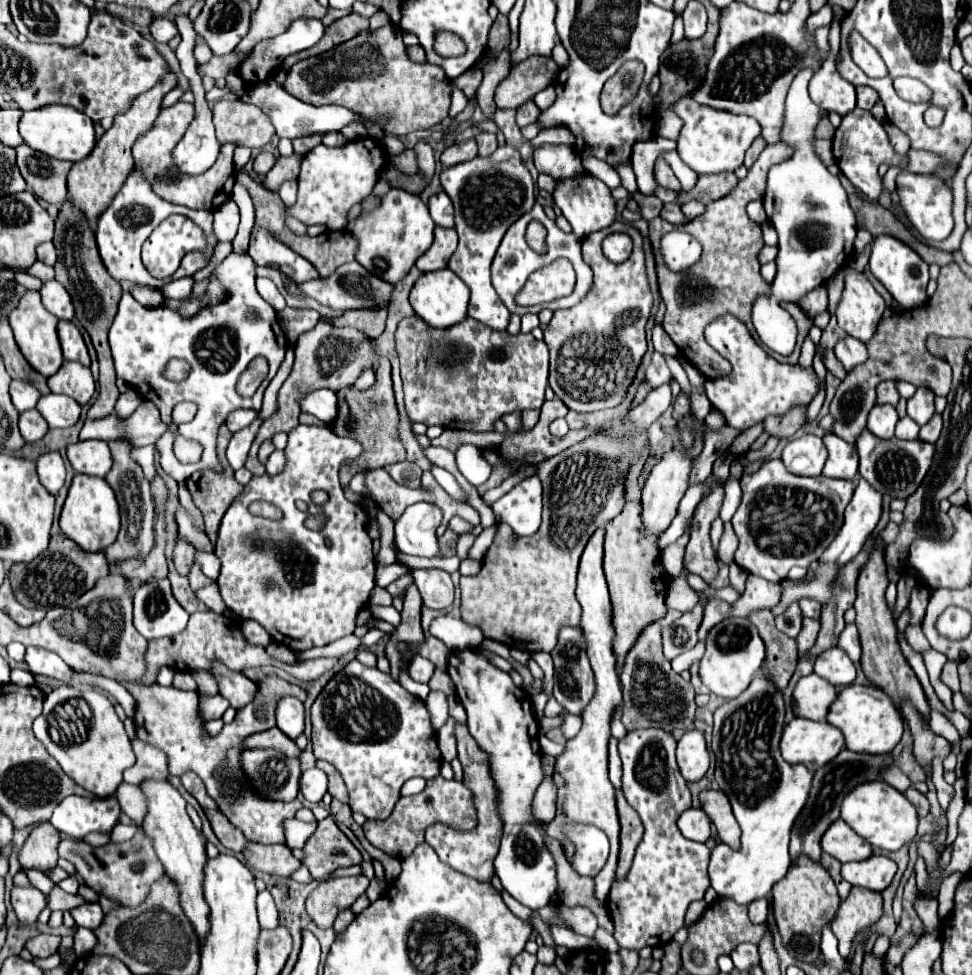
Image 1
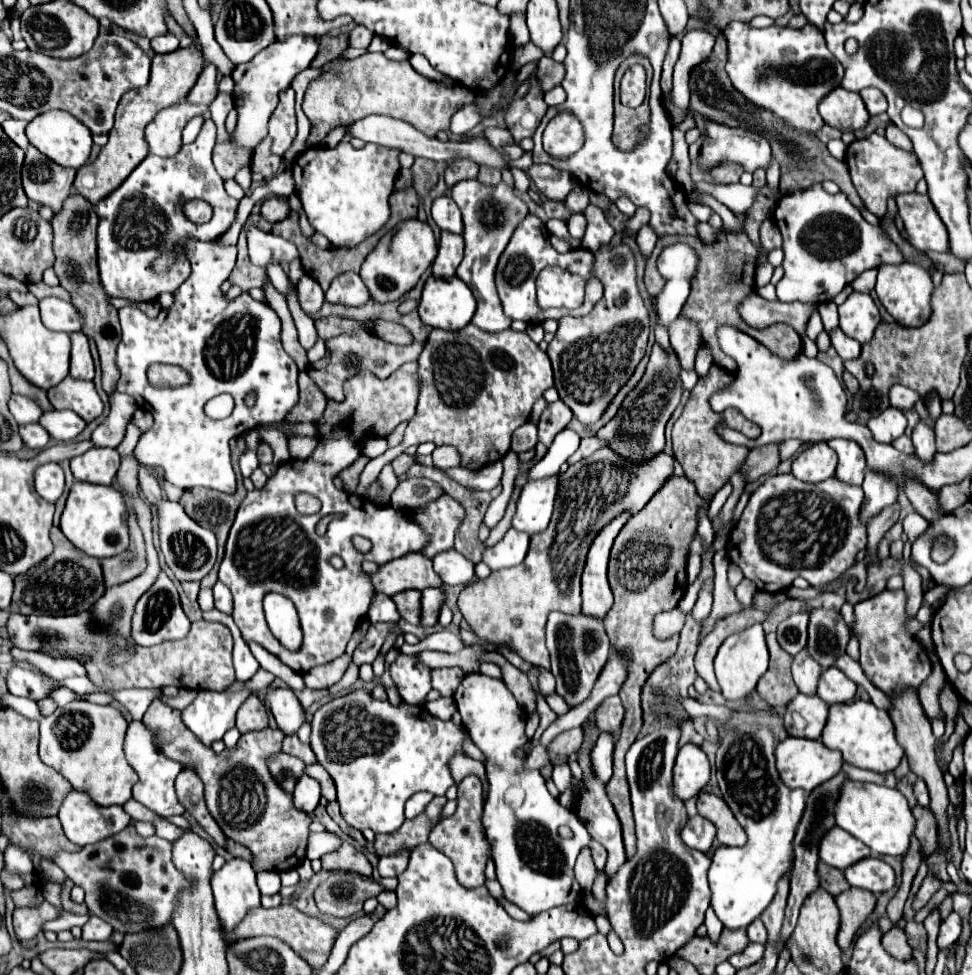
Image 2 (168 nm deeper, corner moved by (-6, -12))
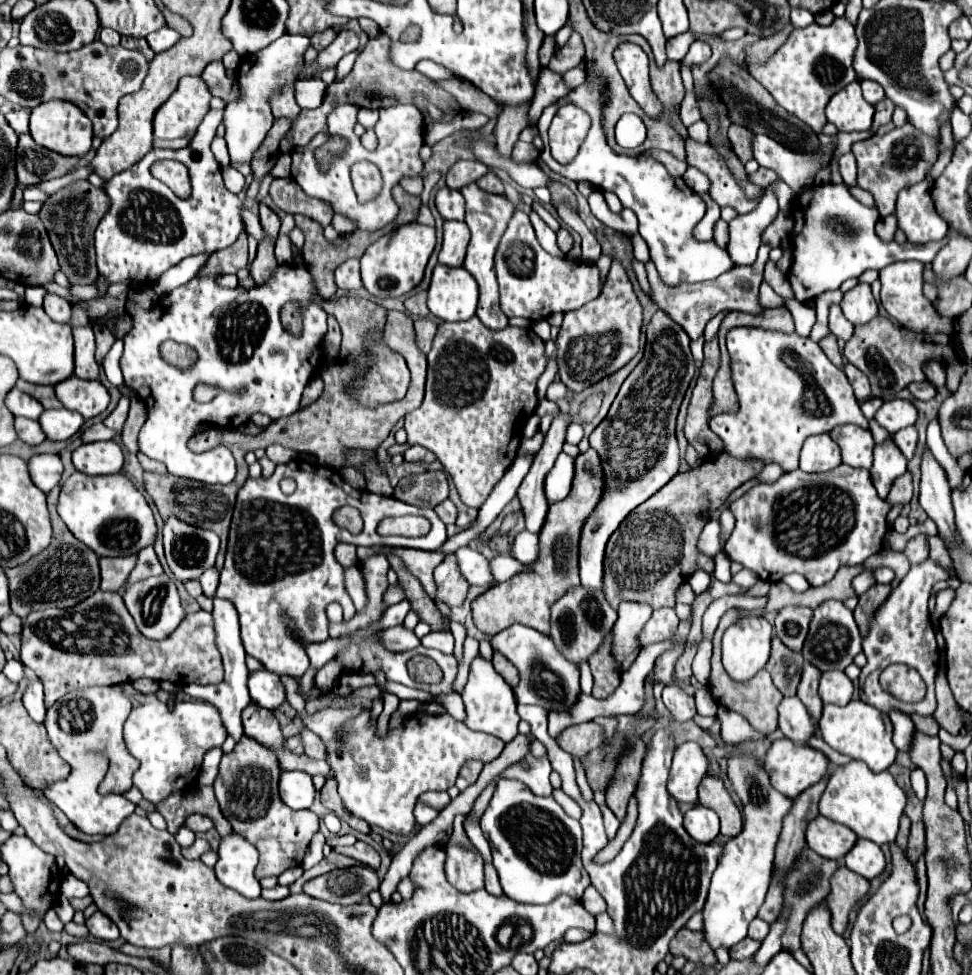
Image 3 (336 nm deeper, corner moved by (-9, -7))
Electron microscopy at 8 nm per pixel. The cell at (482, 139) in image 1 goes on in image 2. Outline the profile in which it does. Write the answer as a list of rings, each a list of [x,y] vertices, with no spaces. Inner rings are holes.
[[[481,166],[477,180],[479,180],[481,184],[487,184],[487,186],[497,186],[497,184],[501,182],[501,172],[495,172],[493,168]]]

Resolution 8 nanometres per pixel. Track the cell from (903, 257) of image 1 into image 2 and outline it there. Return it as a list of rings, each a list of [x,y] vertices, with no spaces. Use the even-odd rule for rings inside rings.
[[[911,262],[883,264],[879,268],[877,286],[875,286],[877,298],[885,306],[885,310],[895,318],[895,322],[901,326],[921,326],[921,324],[925,324],[925,320],[929,320],[931,290],[933,290],[931,276],[919,264],[911,264]]]

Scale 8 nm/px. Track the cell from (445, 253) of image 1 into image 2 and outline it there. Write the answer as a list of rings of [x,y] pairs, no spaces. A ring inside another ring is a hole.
[[[441,232],[439,254],[433,262],[433,276],[447,278],[455,276],[457,266],[463,260],[463,236],[453,232]]]

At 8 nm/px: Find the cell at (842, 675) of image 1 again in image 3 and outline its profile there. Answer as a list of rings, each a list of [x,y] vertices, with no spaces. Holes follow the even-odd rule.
[[[828,671],[828,673],[822,673],[820,677],[818,693],[824,703],[846,705],[852,699],[854,685],[844,671]]]

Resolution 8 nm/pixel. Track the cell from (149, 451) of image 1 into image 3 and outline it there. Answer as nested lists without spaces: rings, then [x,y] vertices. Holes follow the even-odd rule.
[[[158,575],[158,577],[150,577],[144,581],[138,581],[134,585],[130,585],[124,593],[124,603],[130,611],[130,615],[136,621],[136,627],[142,635],[150,637],[150,639],[164,639],[168,637],[172,631],[176,631],[176,627],[180,625],[180,621],[184,619],[186,611],[180,605],[180,595],[178,589],[174,585],[174,581],[168,575]]]

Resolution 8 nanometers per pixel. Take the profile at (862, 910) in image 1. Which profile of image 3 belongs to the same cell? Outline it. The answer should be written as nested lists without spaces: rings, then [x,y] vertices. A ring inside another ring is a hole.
[[[844,865],[836,871],[836,875],[832,875],[830,883],[832,883],[832,891],[826,897],[826,901],[832,911],[832,929],[838,935],[844,935],[844,931],[848,929],[850,911],[868,893],[870,883],[868,879],[852,873]]]

